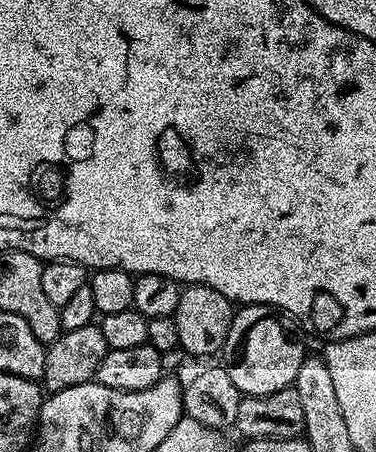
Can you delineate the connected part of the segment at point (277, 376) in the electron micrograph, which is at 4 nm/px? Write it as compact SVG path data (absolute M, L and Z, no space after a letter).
M265 303L242 306L234 314L227 333L223 363L225 372L231 381L235 381L235 389L239 389L242 396L270 395L279 393L279 389L284 387L292 387L299 373L299 365L303 365L307 354L307 348L301 344L296 330L298 328L279 313L278 308Z

